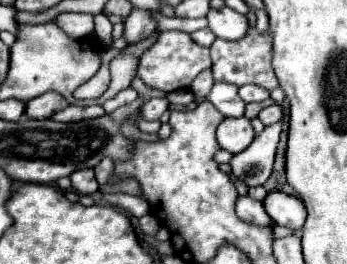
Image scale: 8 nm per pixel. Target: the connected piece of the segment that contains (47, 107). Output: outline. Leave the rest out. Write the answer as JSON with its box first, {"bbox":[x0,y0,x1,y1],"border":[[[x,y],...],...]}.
{"bbox":[26,92,68,118],"border":[[[46,92],[36,96],[36,100],[26,102],[26,116],[30,118],[50,118],[54,112],[66,108],[68,102],[58,92]]]}

